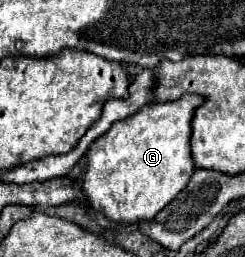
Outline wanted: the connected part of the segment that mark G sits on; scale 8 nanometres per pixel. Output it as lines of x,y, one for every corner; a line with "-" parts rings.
187,94
173,102
145,104
137,114
115,122
103,136
93,140
87,150
87,172
81,180
81,188
87,196
89,208
113,222
137,224
141,220
153,220
159,210
163,210
189,182
195,172
191,158
191,120
197,106
201,106
203,96

